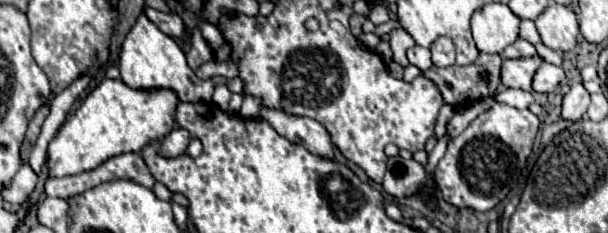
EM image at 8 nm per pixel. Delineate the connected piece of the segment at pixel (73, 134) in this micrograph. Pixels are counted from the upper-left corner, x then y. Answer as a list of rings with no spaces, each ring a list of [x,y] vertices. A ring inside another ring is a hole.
[[[104,79],[100,85],[96,85],[86,101],[66,117],[66,121],[60,125],[56,131],[54,139],[48,145],[48,177],[68,177],[68,175],[78,175],[84,171],[92,171],[100,167],[104,161],[110,157],[122,155],[122,153],[140,153],[140,149],[152,141],[160,141],[164,135],[168,135],[174,127],[174,111],[178,105],[178,97],[172,91],[138,91],[126,87],[120,79]]]

